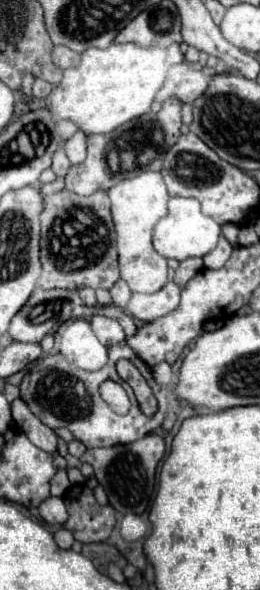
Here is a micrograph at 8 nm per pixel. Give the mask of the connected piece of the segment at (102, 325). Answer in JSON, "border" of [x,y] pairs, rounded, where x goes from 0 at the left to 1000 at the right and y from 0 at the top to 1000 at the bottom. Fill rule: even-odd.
{"border":[[[354,536],[354,539],[346,539],[346,549],[354,549],[362,566],[369,566],[369,569],[385,573],[385,580],[400,580],[408,586],[423,586],[423,583],[454,583],[454,580],[469,580],[469,576],[485,573],[469,553],[462,553],[438,539]]]}

